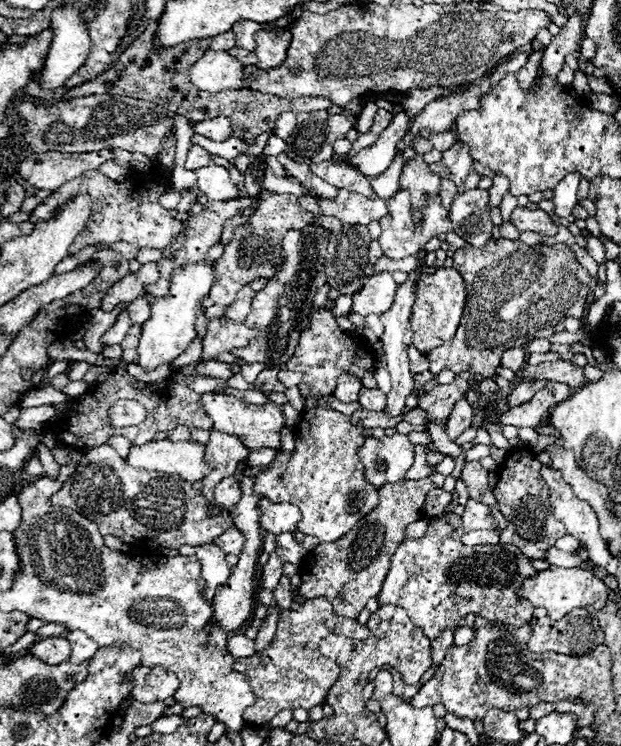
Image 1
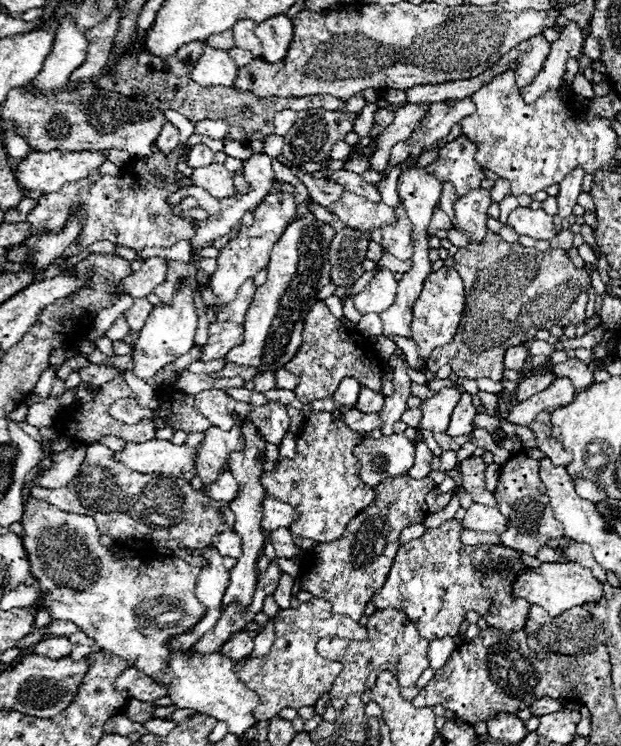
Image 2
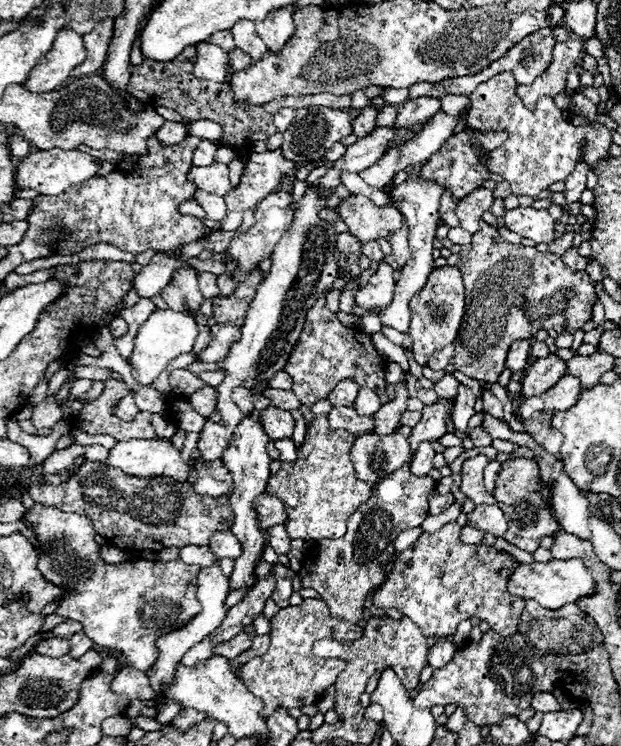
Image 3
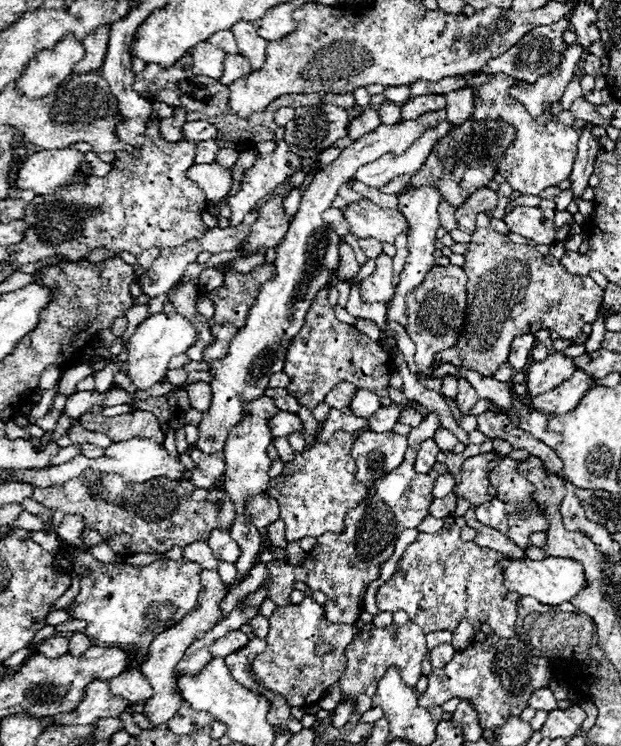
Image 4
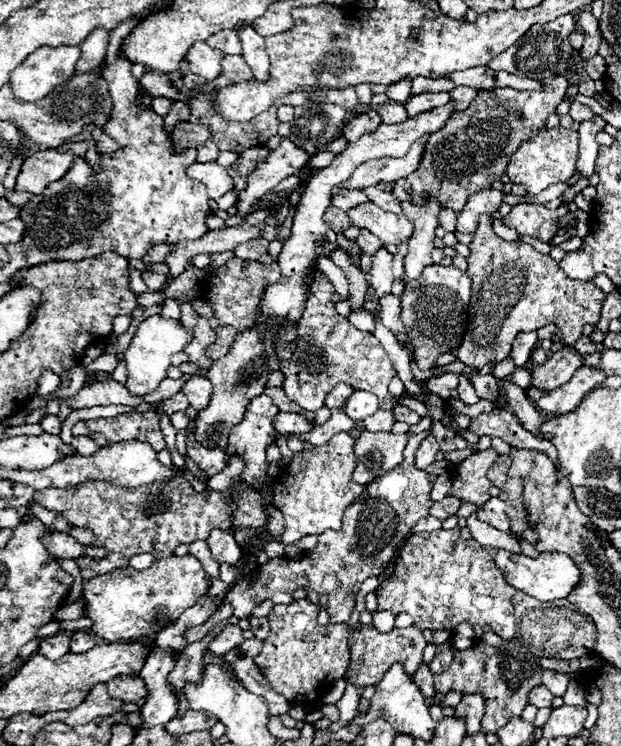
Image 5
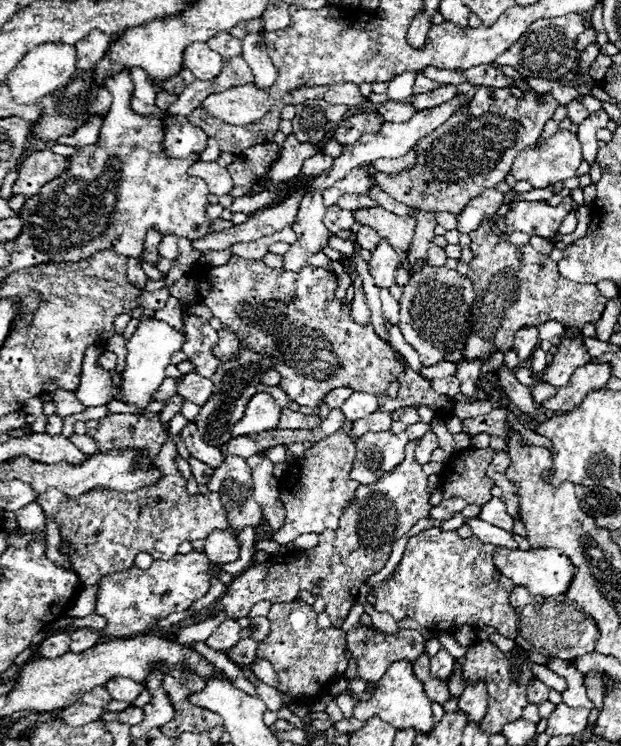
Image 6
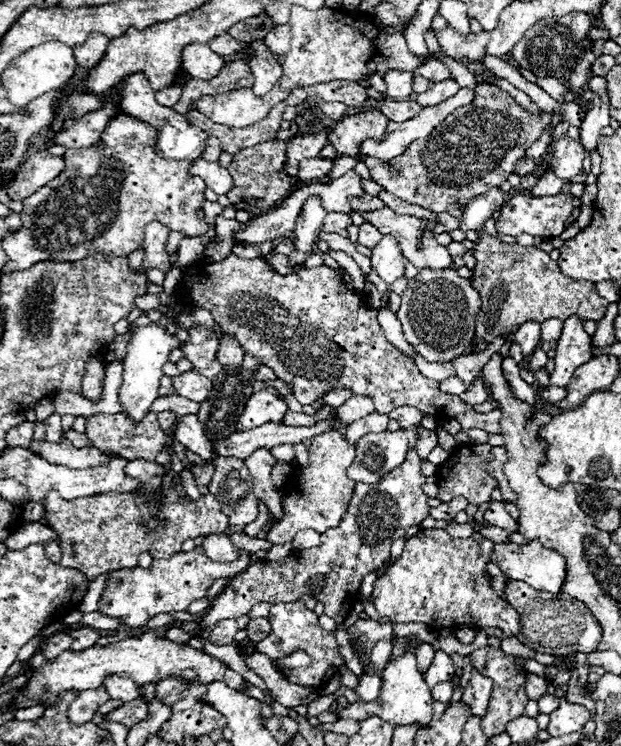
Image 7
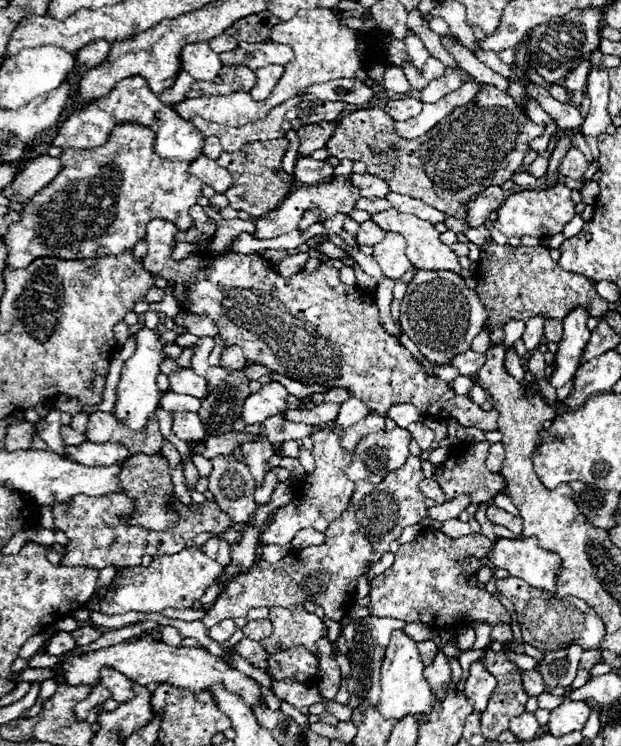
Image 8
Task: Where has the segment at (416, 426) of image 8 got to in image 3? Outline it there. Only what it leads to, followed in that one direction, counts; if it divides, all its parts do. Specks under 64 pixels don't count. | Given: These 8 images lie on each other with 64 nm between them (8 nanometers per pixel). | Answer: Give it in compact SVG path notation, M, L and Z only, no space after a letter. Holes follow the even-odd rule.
M422 442L414 454L414 460L412 460L412 466L410 466L410 472L412 474L418 474L418 476L426 476L430 470L432 470L432 458L434 458L434 450L430 446L430 442Z

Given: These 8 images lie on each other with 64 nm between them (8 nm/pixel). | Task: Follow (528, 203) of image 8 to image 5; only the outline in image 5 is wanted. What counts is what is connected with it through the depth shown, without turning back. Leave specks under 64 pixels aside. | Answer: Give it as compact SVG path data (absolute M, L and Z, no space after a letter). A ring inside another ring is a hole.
M516 204L512 212L502 218L508 228L514 228L520 236L538 238L540 242L552 242L558 234L558 218L568 212L568 204L556 210L548 210L540 204Z

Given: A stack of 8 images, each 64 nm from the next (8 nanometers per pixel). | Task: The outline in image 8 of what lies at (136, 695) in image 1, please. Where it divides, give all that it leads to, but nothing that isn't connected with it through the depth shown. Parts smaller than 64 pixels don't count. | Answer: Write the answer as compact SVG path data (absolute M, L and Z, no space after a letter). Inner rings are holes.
M106 668L100 672L100 682L104 684L104 688L110 690L110 694L116 702L128 702L134 698L132 680L126 678L124 674L112 670L112 668Z

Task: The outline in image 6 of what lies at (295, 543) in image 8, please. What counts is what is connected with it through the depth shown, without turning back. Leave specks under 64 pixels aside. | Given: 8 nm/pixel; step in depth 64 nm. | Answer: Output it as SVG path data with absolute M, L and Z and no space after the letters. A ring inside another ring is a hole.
M300 534L300 538L296 538L296 542L294 542L294 546L298 550L310 550L316 544L318 544L318 536L316 534Z

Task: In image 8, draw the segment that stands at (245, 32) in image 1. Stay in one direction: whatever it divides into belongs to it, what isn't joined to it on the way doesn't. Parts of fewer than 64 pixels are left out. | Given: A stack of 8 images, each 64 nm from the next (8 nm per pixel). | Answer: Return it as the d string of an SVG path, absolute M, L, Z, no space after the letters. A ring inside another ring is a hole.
M272 64L272 66L258 68L254 74L256 74L258 80L256 80L256 86L250 90L250 94L252 94L254 100L266 100L268 94L272 92L272 88L276 86L276 82L282 78L284 68Z

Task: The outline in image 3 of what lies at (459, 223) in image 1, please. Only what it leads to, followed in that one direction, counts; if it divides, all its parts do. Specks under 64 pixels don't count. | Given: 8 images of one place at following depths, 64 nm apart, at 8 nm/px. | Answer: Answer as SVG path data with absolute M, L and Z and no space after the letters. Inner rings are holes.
M480 188L468 194L468 198L462 198L462 202L456 204L456 216L460 222L460 228L464 228L470 234L476 234L480 230L480 218L486 210L490 210L494 202L494 196L490 190Z

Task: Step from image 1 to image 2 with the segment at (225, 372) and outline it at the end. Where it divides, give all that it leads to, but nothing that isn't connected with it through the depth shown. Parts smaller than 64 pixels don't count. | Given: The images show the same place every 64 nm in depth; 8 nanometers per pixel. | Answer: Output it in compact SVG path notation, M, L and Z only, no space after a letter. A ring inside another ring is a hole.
M216 360L216 362L194 362L190 364L190 372L194 374L214 374L220 372L226 366L226 360Z

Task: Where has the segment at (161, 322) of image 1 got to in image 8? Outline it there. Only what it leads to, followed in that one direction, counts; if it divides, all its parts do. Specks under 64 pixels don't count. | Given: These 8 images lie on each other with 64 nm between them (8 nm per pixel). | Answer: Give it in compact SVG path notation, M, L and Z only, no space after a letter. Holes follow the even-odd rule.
M142 328L136 332L136 350L124 364L122 378L120 378L118 388L116 388L118 400L116 400L116 410L114 410L114 416L124 420L130 430L144 428L144 424L148 422L148 416L154 414L154 410L158 406L160 390L156 384L156 378L160 374L160 364L166 358L162 348L164 348L164 342L160 340L160 332L156 332L152 328Z

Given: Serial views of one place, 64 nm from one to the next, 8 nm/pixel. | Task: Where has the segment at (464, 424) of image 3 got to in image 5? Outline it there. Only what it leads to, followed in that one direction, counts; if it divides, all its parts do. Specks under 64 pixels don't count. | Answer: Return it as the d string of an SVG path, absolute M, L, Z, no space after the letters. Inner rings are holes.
M460 376L460 384L458 384L458 398L464 402L464 404L476 404L480 398L476 396L474 388L472 388L472 382L464 376Z

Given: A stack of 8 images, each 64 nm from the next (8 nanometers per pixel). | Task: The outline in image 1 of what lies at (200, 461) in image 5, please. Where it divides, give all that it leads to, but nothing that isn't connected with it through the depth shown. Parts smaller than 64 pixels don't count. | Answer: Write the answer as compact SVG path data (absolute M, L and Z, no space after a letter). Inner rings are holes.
M234 476L230 478L224 478L220 484L216 484L214 488L214 500L226 508L234 506L242 496L242 490L240 490L240 484Z

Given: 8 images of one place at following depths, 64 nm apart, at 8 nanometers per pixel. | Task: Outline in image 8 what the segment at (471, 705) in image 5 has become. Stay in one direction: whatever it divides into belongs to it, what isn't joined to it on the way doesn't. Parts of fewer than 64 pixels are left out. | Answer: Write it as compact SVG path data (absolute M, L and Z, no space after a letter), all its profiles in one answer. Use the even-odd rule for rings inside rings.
M474 662L470 668L470 676L466 680L466 690L464 690L468 700L472 700L474 704L474 710L478 710L480 714L486 710L494 688L496 688L496 678L488 674L480 662Z

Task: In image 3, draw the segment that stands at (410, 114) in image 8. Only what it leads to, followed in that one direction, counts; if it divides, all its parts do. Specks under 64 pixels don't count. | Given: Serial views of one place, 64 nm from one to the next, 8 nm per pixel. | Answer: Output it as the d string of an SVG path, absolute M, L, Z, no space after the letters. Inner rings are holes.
M384 106L378 110L376 126L392 126L396 120L396 108L394 106Z

